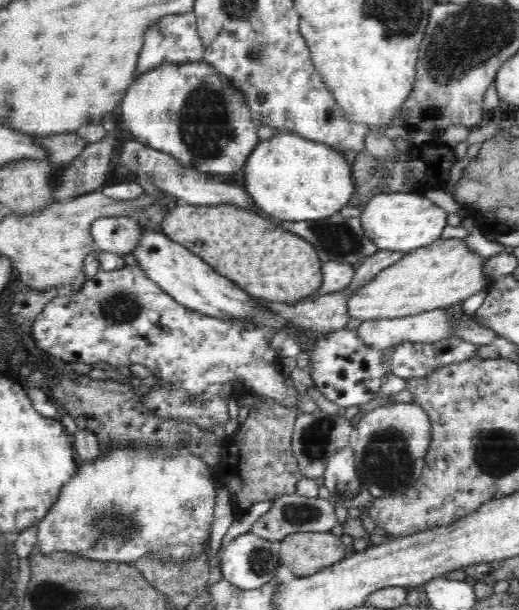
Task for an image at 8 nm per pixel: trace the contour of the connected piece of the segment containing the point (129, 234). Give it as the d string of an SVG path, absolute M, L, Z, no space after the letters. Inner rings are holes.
M129 215L99 218L90 227L96 249L119 255L134 253L142 239L142 226Z

